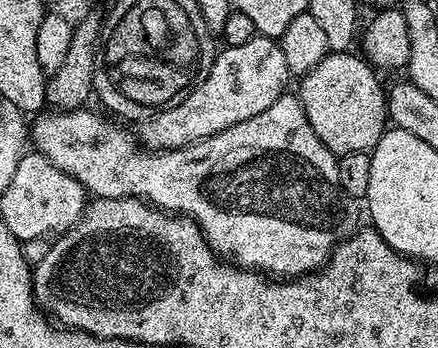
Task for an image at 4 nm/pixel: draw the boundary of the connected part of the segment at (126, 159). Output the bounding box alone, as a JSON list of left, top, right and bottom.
[29,93,360,279]

